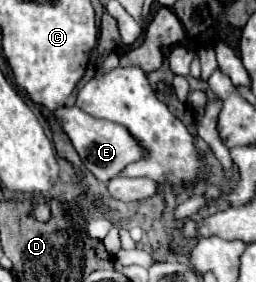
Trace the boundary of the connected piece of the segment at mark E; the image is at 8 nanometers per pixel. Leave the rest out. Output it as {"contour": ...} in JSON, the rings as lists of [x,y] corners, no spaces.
{"contour":[[[62,107],[56,111],[56,115],[62,117],[62,127],[70,137],[76,153],[80,155],[84,167],[102,183],[108,183],[120,175],[126,165],[136,163],[148,155],[148,151],[130,135],[130,131],[118,123],[96,119],[78,107]]]}

